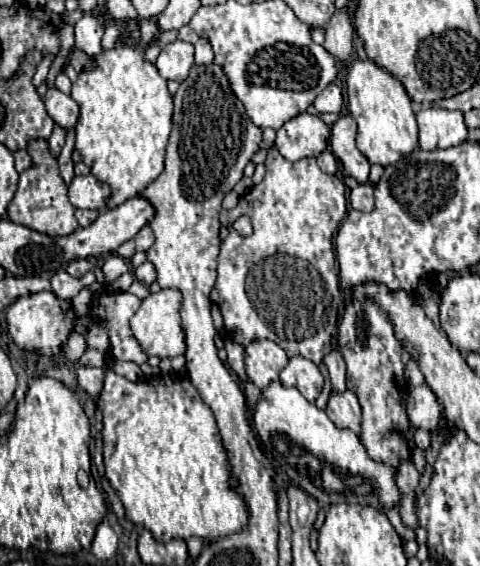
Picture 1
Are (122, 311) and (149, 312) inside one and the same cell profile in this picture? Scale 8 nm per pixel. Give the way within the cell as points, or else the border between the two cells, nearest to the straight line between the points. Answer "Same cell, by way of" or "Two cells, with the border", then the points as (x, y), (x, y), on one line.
Two cells, with the border (141, 300), (140, 308), (134, 313), (129, 324), (140, 347), (149, 357)

